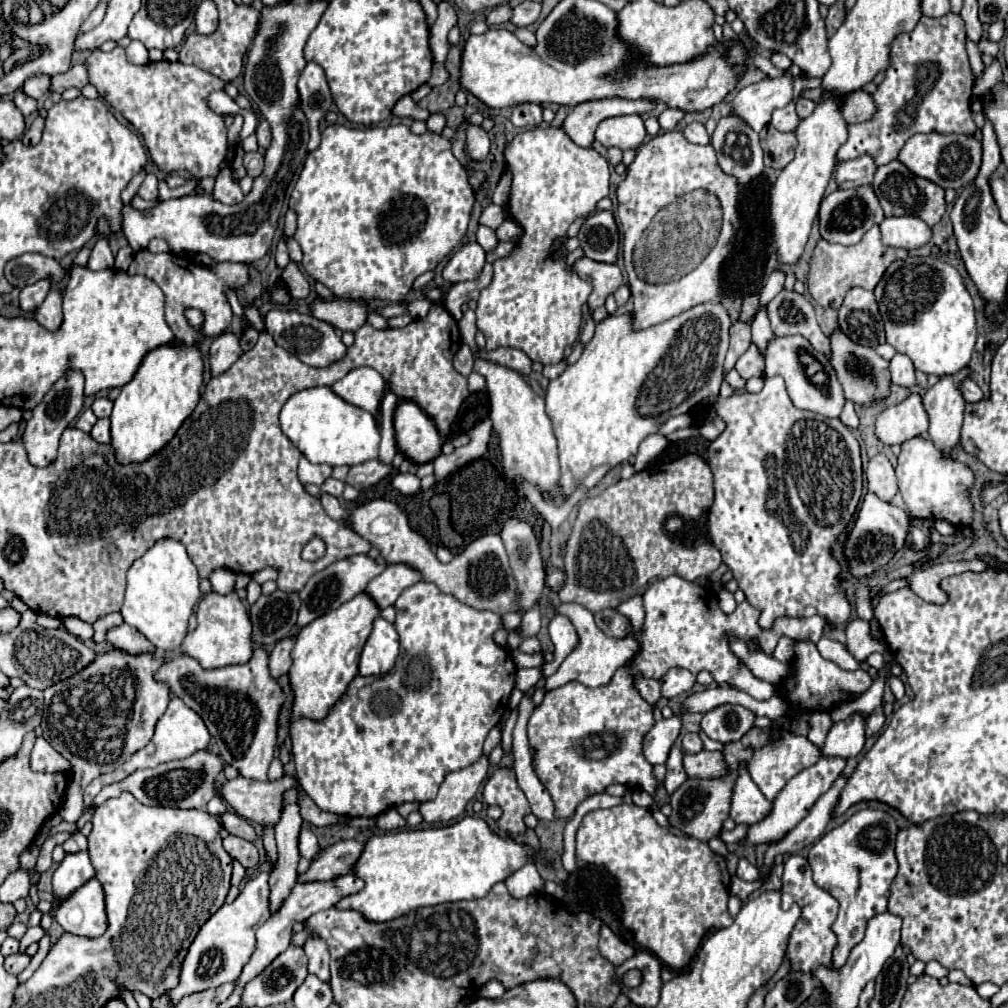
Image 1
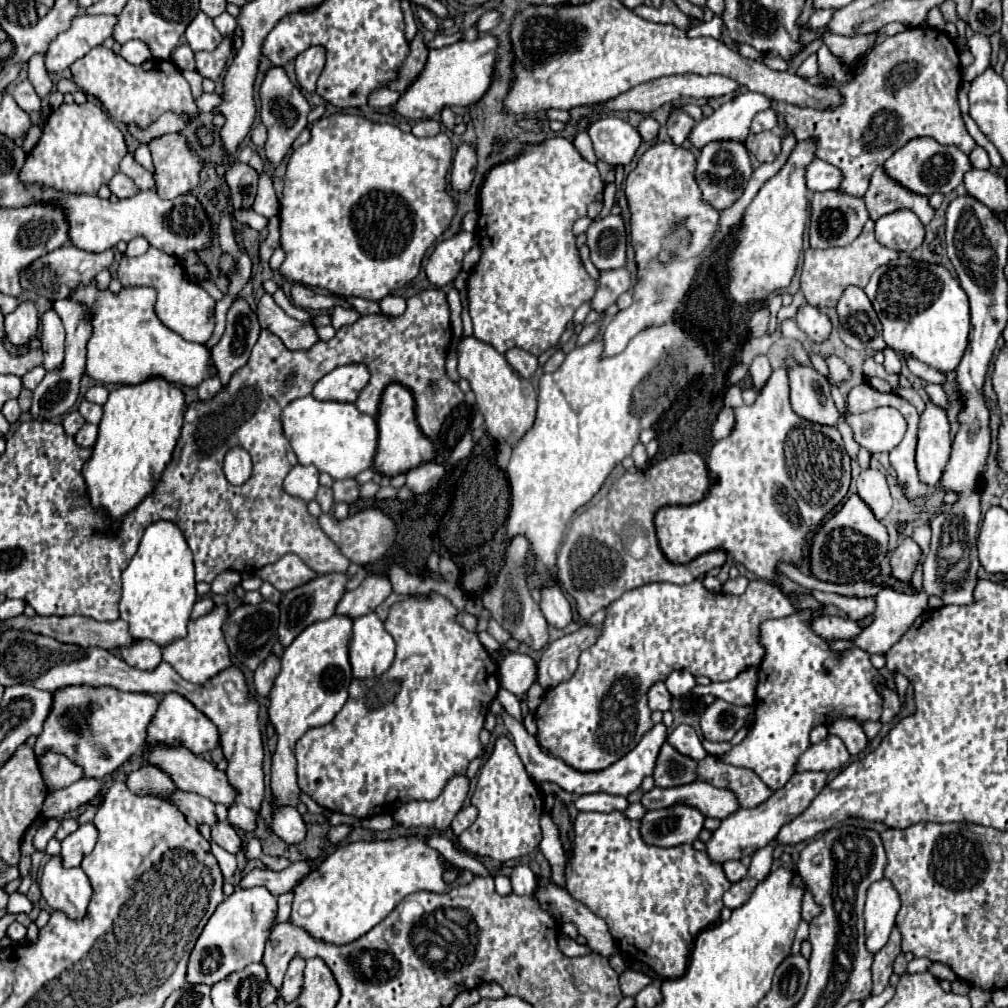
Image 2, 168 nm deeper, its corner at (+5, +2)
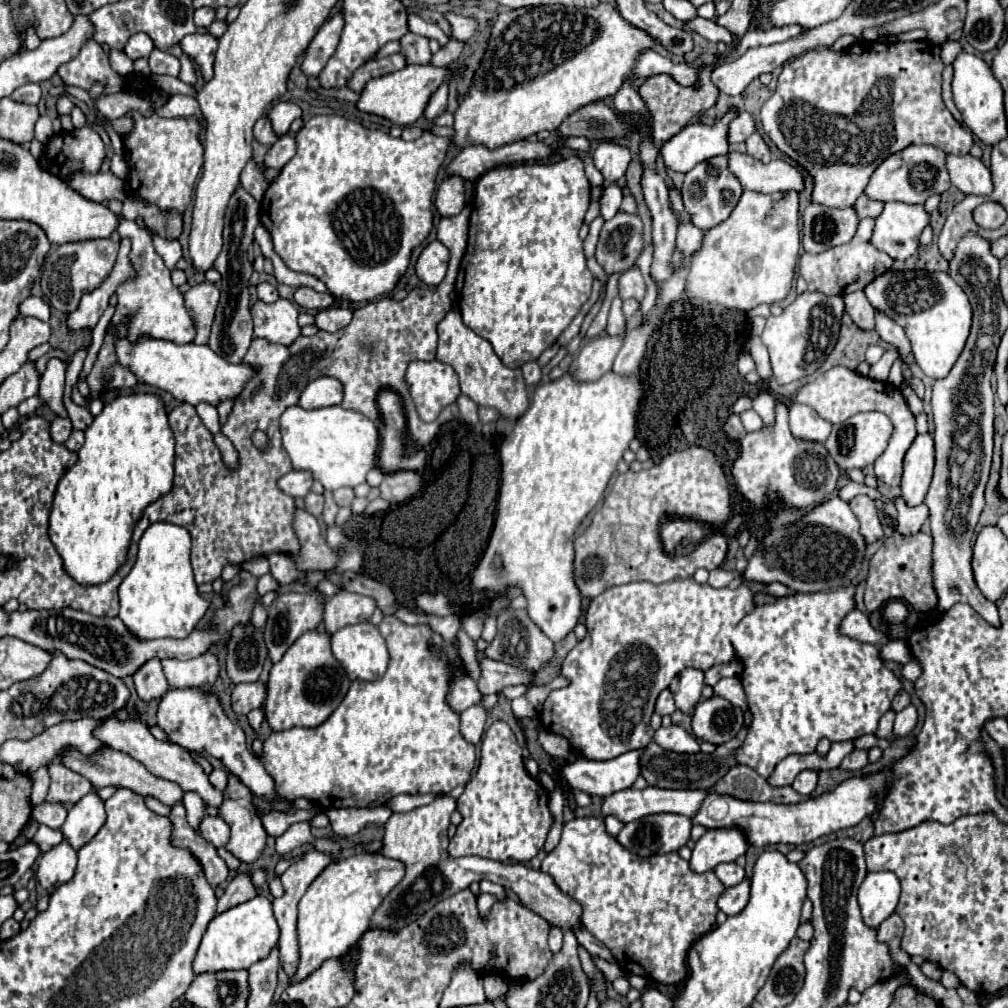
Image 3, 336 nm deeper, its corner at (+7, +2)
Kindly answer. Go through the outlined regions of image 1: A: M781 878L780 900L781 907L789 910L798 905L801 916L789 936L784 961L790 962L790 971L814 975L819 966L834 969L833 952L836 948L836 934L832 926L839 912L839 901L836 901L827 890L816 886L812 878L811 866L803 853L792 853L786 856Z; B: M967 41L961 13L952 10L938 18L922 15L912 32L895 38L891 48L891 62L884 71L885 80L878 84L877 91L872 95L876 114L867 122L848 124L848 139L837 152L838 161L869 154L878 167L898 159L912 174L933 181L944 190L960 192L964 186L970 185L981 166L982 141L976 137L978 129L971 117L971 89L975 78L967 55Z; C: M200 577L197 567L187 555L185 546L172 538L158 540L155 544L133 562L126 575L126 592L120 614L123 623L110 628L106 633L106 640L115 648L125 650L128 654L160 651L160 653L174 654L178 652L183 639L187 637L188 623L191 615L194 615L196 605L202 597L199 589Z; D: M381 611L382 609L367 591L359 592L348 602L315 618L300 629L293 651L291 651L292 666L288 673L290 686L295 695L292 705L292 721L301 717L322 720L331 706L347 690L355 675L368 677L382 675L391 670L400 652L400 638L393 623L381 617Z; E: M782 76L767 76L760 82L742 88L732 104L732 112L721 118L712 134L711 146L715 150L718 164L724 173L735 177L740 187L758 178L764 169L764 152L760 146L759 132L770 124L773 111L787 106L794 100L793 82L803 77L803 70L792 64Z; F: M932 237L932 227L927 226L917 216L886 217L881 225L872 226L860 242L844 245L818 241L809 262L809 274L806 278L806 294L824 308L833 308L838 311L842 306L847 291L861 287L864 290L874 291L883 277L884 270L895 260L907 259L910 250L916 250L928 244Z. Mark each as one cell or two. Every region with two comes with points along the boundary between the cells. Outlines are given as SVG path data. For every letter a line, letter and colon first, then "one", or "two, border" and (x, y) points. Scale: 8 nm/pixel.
A: one
B: two, border (975, 133), (940, 133), (933, 130), (914, 133), (902, 145), (897, 155), (898, 158)
C: two, border (123, 621), (132, 625), (156, 650)
D: two, border (380, 617), (373, 622), (371, 631), (359, 655), (358, 674)
E: two, border (731, 113), (738, 115), (758, 132)
F: two, border (880, 225), (879, 237), (885, 245), (904, 248), (908, 251)

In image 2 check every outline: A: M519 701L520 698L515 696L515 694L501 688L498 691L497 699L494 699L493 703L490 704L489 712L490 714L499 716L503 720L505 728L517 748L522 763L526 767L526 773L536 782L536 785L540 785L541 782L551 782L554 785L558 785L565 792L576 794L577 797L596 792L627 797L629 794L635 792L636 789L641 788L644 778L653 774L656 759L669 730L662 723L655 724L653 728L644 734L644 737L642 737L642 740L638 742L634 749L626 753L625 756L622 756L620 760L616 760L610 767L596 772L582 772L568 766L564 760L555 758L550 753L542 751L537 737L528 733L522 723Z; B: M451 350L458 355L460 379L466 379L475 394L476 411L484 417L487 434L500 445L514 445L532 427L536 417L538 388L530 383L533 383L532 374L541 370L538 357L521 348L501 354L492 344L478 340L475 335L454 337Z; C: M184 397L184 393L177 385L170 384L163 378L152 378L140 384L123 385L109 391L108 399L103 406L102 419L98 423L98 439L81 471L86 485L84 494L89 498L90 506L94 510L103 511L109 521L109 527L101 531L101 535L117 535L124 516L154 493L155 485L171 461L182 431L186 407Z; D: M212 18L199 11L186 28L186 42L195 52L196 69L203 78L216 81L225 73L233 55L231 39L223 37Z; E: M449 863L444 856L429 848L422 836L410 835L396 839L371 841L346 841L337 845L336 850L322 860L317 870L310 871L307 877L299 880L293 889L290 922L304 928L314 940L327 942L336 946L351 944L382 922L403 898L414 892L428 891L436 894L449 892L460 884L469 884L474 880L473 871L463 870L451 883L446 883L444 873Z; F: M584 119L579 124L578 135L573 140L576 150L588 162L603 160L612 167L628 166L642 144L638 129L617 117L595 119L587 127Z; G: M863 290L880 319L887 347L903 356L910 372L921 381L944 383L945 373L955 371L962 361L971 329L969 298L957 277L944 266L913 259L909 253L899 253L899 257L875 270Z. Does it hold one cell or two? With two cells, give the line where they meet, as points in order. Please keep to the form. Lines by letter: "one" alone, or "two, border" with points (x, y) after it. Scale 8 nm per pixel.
A: two, border (497, 698), (511, 715), (521, 721)
B: two, border (505, 354), (505, 359), (523, 377), (531, 379)
C: one
D: two, border (223, 37), (213, 49), (209, 51), (200, 50), (195, 53)
E: one
F: two, border (588, 127), (586, 130), (592, 142), (596, 159)
G: two, border (902, 355), (911, 354), (916, 359), (944, 373)

